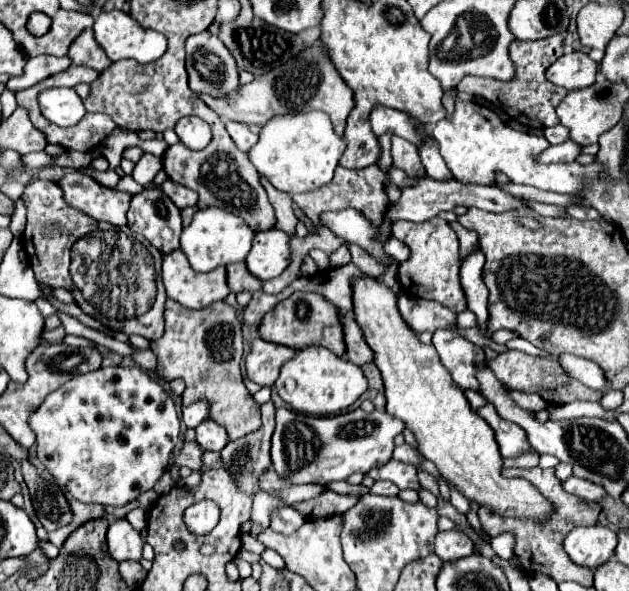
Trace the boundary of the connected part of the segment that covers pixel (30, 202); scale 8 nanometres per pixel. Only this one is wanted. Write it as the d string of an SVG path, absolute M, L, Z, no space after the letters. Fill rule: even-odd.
M49 180L29 182L25 186L21 200L27 206L27 226L21 236L21 246L25 246L25 252L29 254L29 264L35 272L35 278L39 282L49 284L51 288L67 288L75 300L83 298L69 274L69 262L71 262L69 254L71 254L73 242L85 236L87 232L95 230L97 222L91 218L85 218L85 214L77 214L77 210L73 210L71 206L65 206L61 198L61 188ZM47 276L51 276L51 280Z

